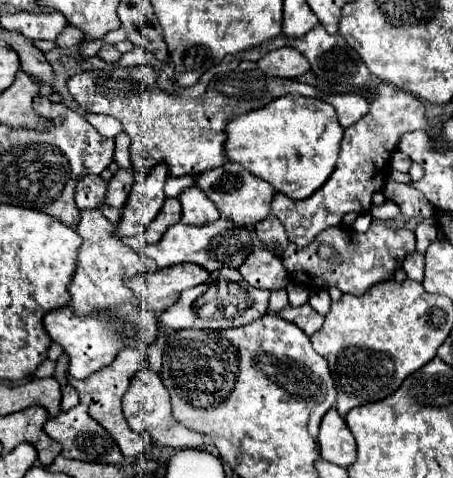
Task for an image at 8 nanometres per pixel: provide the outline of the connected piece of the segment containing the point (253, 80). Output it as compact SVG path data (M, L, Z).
M115 67L111 71L83 71L69 79L69 93L87 113L103 113L119 119L125 133L131 137L131 159L139 177L149 175L157 163L167 163L171 177L199 175L203 171L221 167L227 163L225 155L225 127L227 121L241 113L249 113L265 107L273 99L287 93L303 93L305 97L317 97L331 103L337 109L339 123L349 127L357 123L367 111L367 99L359 93L331 95L323 93L307 83L295 79L267 77L261 69L251 71L229 71L213 77L207 93L199 99L173 97L157 87L157 73L153 67Z

